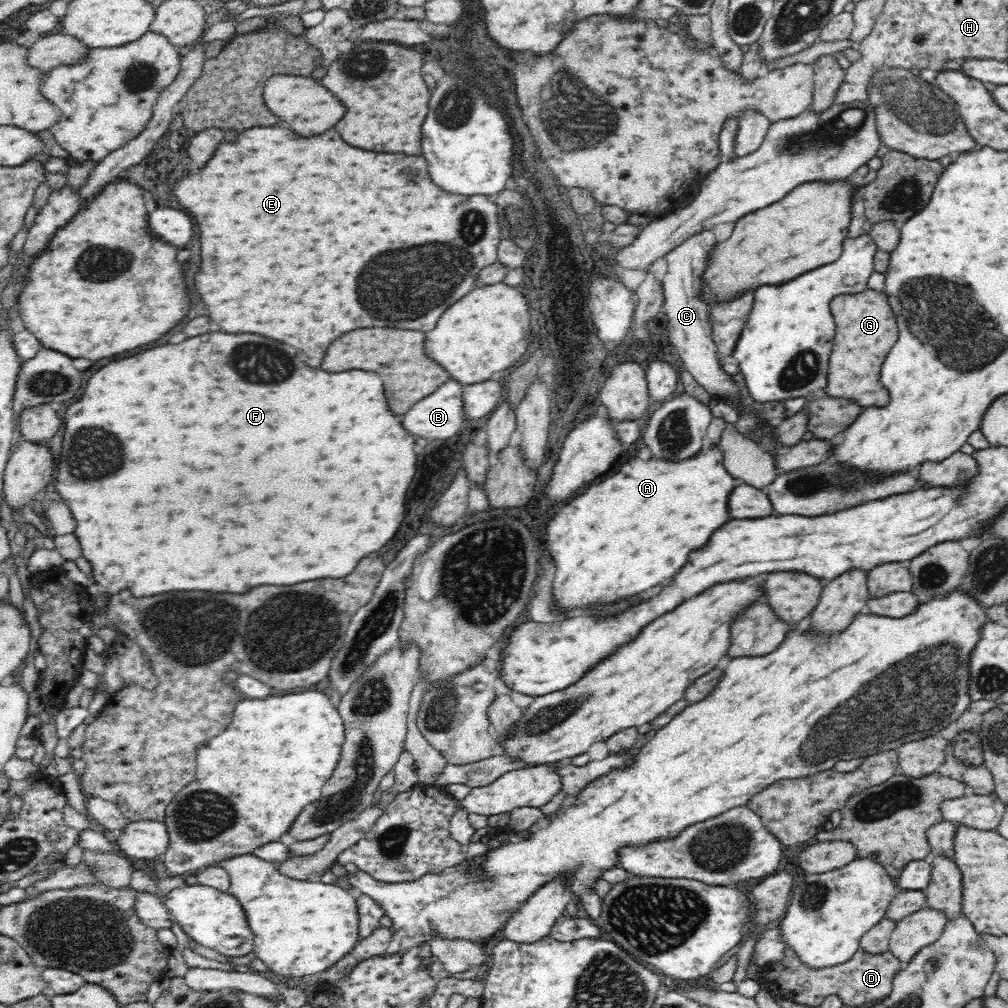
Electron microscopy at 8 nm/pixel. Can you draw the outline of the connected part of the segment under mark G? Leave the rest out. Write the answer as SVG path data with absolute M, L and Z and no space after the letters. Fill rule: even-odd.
M866 289L855 295L840 295L830 303L835 318L836 338L830 354L826 394L832 398L850 399L862 408L886 406L888 390L880 382L880 366L898 340L898 327L884 291Z

